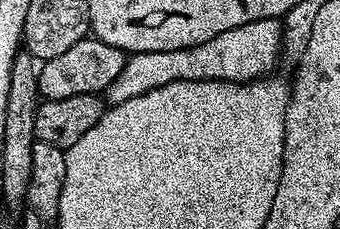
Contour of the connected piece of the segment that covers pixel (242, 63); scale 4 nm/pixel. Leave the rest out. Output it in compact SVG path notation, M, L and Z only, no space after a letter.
M279 19L240 24L240 28L228 28L228 32L220 32L220 36L212 36L212 40L204 40L204 44L196 44L192 48L130 54L123 71L105 89L104 98L110 106L115 106L173 82L253 82L269 71L266 69L281 50L282 22Z

